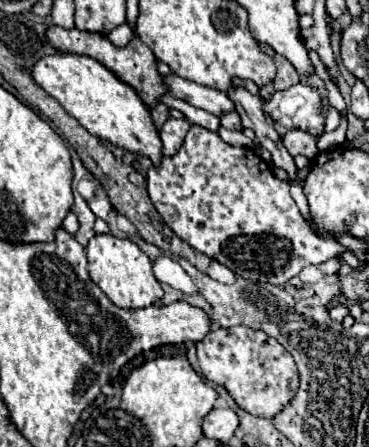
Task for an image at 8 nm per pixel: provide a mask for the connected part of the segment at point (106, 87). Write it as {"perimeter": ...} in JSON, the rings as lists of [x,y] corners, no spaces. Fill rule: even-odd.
{"perimeter":[[[51,54],[51,56],[43,56],[39,58],[33,68],[31,68],[31,76],[33,80],[49,94],[53,96],[65,110],[67,114],[71,114],[87,132],[91,132],[97,138],[103,138],[115,146],[127,148],[131,152],[143,152],[143,156],[149,156],[151,162],[155,166],[159,166],[161,162],[161,138],[153,126],[153,120],[149,116],[149,108],[139,100],[137,92],[121,82],[111,70],[107,70],[103,64],[99,64],[97,60],[83,56],[83,54]]]}

